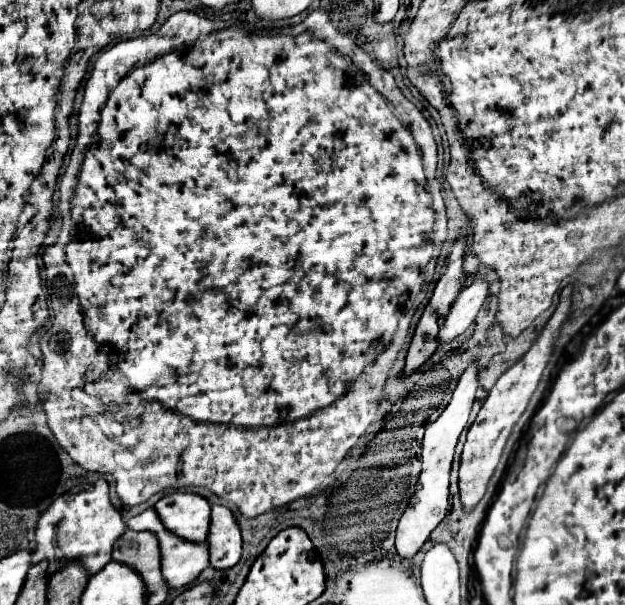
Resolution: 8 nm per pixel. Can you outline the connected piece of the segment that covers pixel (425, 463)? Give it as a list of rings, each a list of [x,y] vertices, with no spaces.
[[[472,363],[458,379],[458,385],[452,393],[448,407],[442,411],[442,415],[432,425],[426,427],[424,443],[422,443],[420,479],[418,479],[416,491],[414,491],[406,511],[400,517],[398,529],[396,529],[396,549],[402,559],[412,559],[420,551],[420,547],[426,543],[430,533],[438,527],[438,523],[444,519],[444,515],[448,511],[448,475],[450,475],[450,465],[452,465],[452,457],[454,457],[454,447],[456,447],[456,441],[458,441],[462,429],[468,425],[476,389],[478,389],[478,367],[476,367],[476,363]]]

